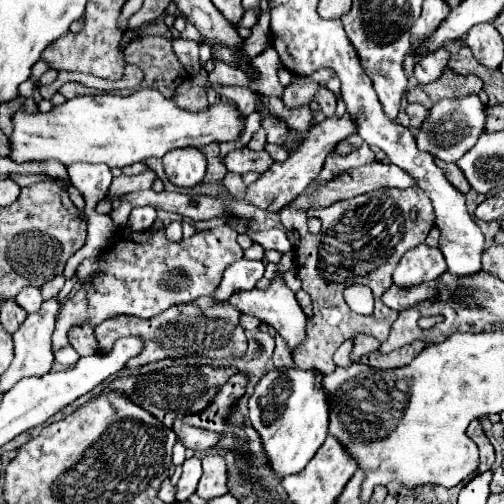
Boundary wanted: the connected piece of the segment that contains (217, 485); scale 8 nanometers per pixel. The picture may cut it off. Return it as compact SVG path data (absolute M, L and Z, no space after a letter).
M210 454L202 460L202 468L204 468L204 474L198 482L196 494L204 500L212 500L212 498L226 494L228 488L226 488L226 462L224 462L224 458L218 454Z

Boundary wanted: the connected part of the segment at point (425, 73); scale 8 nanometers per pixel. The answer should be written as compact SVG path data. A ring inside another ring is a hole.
M440 48L432 54L428 54L426 58L422 58L416 66L414 66L414 76L420 84L430 84L432 80L438 80L440 72L444 70L444 64L448 64L450 52L446 48Z

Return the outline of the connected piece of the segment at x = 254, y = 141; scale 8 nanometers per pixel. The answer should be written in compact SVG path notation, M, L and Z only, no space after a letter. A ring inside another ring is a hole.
M260 128L251 138L247 147L254 151L264 150L264 146L267 143L266 132L263 128Z

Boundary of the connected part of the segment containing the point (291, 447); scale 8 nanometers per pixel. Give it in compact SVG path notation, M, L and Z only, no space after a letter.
M288 368L284 374L284 380L288 380L288 400L284 400L284 408L280 408L280 412L264 416L264 404L260 404L260 396L264 396L264 392L272 392L272 378L276 380L276 370L262 376L254 396L248 402L248 412L252 428L260 434L270 470L276 474L276 478L284 478L298 474L328 436L328 402L324 392L320 392L320 376L316 376L314 370Z

